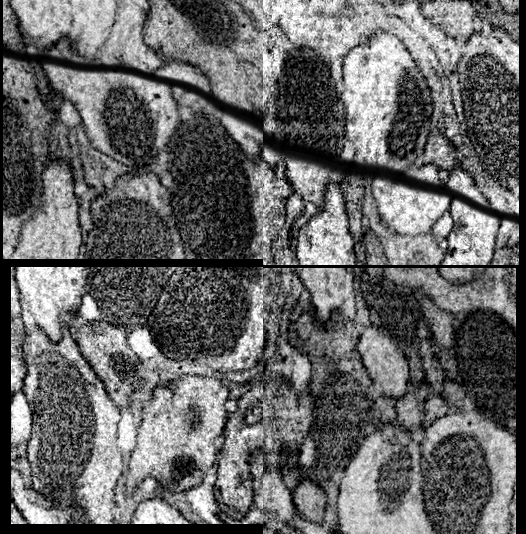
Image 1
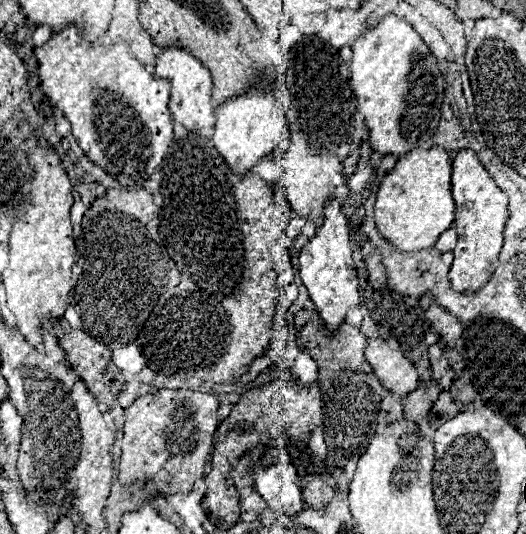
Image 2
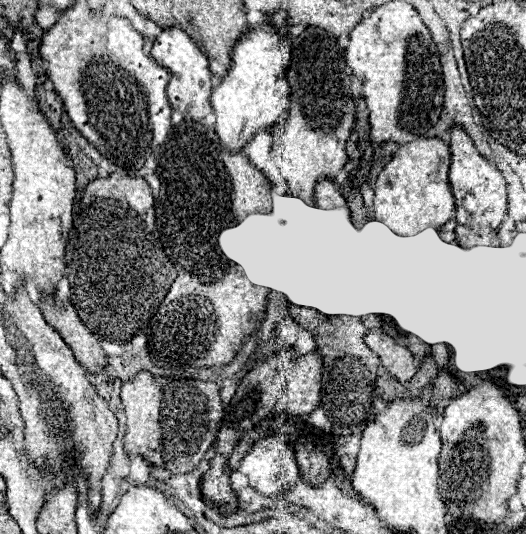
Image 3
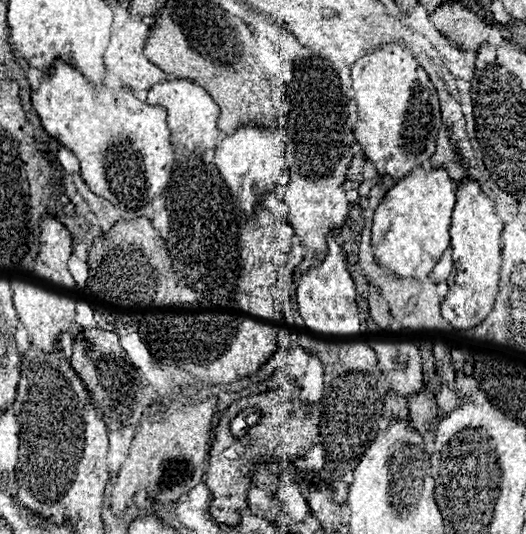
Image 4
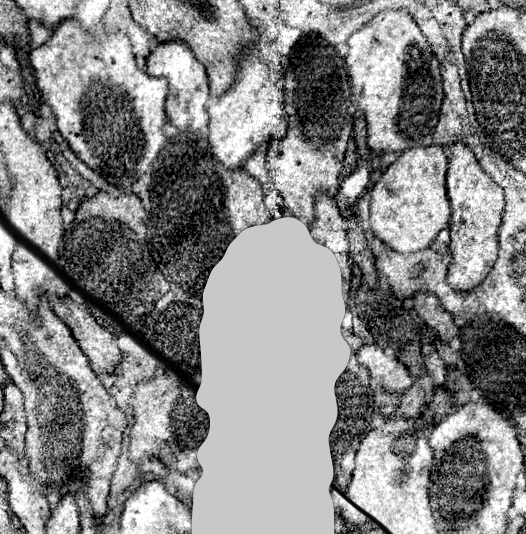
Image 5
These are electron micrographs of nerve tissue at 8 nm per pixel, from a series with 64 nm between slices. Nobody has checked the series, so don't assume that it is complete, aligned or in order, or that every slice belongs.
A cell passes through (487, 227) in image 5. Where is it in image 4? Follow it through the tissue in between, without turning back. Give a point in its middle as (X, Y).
(474, 288)

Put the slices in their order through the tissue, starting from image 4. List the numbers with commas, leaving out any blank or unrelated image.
4, 1, 2, 5, 3

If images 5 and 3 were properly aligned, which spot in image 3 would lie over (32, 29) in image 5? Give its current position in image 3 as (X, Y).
(38, 22)

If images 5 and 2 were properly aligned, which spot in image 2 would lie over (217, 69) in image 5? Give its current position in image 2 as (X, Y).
(220, 66)

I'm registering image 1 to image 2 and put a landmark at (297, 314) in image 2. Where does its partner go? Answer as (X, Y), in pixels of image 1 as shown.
(290, 298)

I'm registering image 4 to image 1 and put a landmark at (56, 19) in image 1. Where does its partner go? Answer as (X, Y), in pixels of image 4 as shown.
(55, 26)

